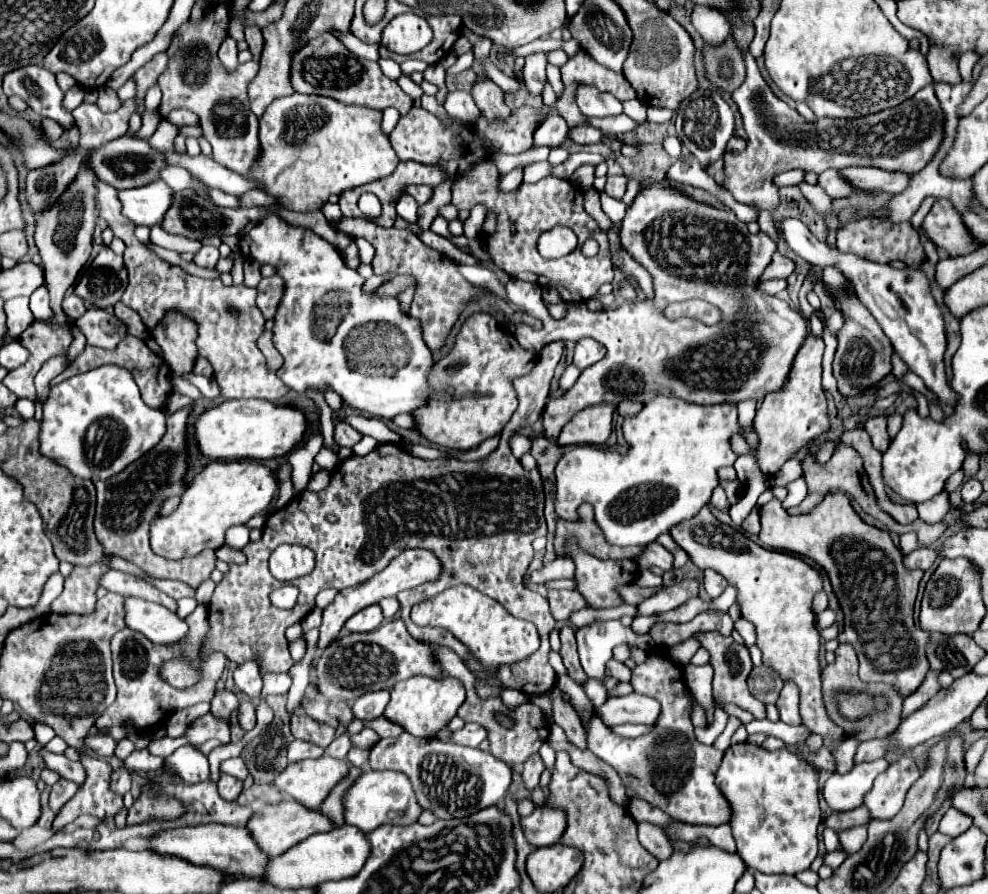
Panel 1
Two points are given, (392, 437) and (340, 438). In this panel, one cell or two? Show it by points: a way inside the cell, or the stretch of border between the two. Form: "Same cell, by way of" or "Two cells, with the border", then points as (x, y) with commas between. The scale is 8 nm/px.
Two cells, with the border (336, 420), (340, 422), (347, 422), (350, 426), (353, 426), (353, 428), (355, 428), (358, 432), (361, 432), (361, 434), (363, 434), (364, 436)

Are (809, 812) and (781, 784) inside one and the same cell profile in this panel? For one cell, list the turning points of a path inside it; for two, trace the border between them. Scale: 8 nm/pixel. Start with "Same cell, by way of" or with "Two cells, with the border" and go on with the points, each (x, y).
Same cell, by way of (803, 803)

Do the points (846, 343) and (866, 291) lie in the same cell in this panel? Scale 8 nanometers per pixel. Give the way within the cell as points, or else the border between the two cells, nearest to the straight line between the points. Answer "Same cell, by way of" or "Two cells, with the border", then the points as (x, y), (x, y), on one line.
Two cells, with the border (844, 276), (848, 283), (850, 283), (851, 290), (854, 291), (862, 305), (873, 315), (874, 321), (877, 321), (882, 329)

